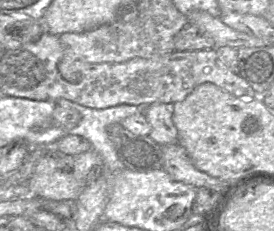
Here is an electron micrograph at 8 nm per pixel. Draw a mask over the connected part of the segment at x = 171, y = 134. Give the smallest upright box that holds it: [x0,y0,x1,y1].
[144,104,178,146]

